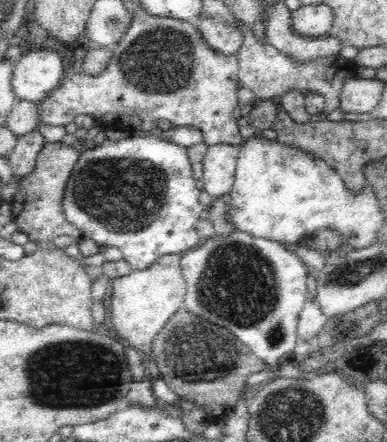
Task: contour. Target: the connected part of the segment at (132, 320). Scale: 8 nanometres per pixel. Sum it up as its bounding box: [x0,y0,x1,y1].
[110,255,187,353]

